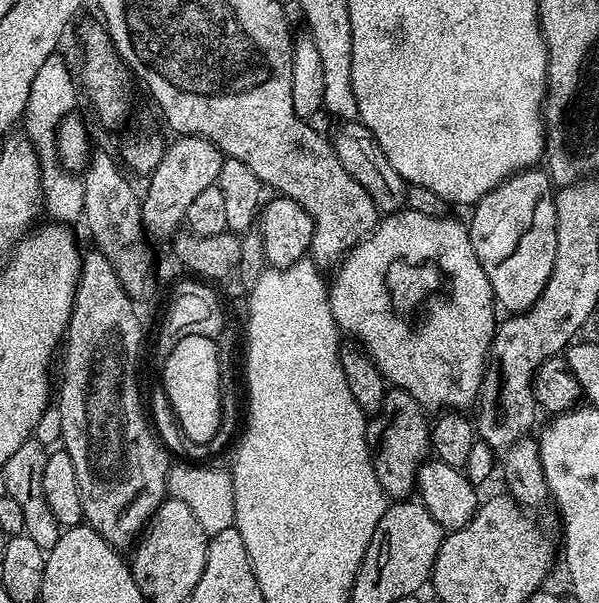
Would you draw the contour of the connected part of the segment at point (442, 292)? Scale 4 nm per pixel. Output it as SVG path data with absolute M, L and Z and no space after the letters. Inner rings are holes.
M403 209L390 214L379 222L378 226L362 239L355 247L345 252L342 264L334 275L334 283L329 284L330 308L332 317L336 321L339 332L355 335L357 342L363 351L369 355L373 363L380 369L380 373L386 378L391 388L399 391L407 391L423 409L440 407L438 409L467 409L473 408L480 398L480 392L488 370L488 356L492 351L494 333L496 330L496 318L494 319L494 307L496 300L494 290L472 249L470 233L465 222L457 223L454 219L446 219L428 213L416 213L409 209Z

